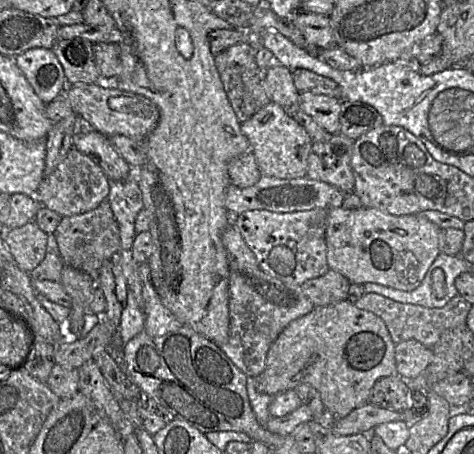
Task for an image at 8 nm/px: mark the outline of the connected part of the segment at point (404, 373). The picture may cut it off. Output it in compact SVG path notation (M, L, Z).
M414 339L395 344L396 376L401 377L405 381L421 374L431 359L431 348Z

